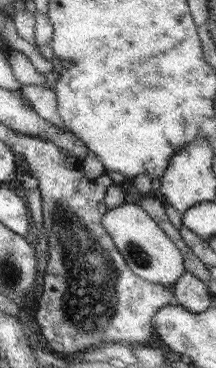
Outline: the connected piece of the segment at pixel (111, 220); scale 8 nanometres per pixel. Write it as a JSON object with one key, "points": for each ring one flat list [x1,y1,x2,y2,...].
{"points":[[125,203,112,208,102,216,101,222,114,239,120,255,139,278,157,285,171,286,187,272,180,249,140,206]]}

